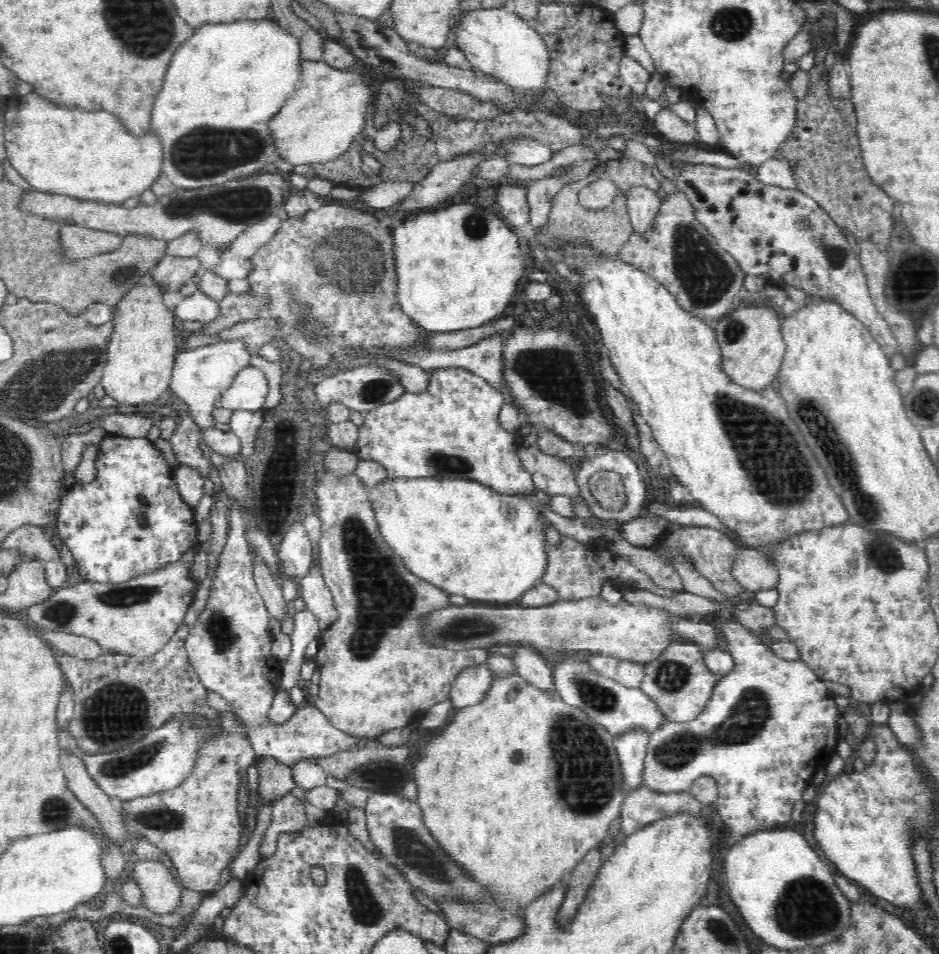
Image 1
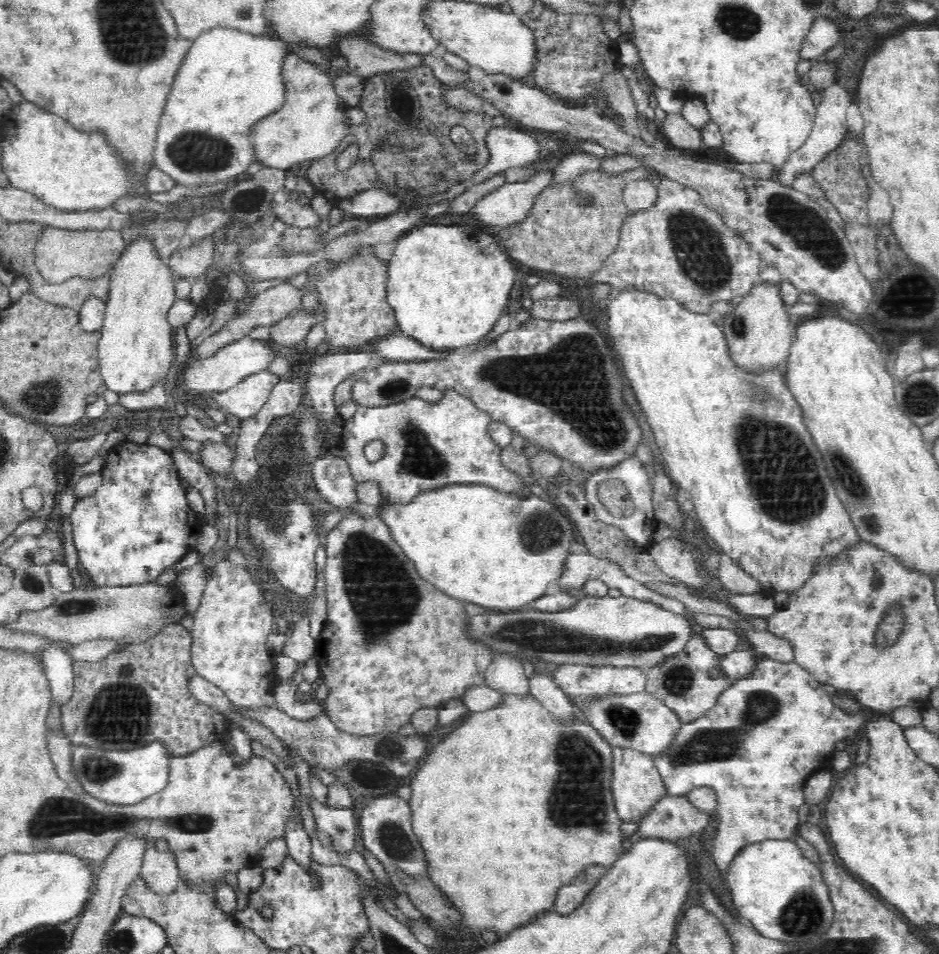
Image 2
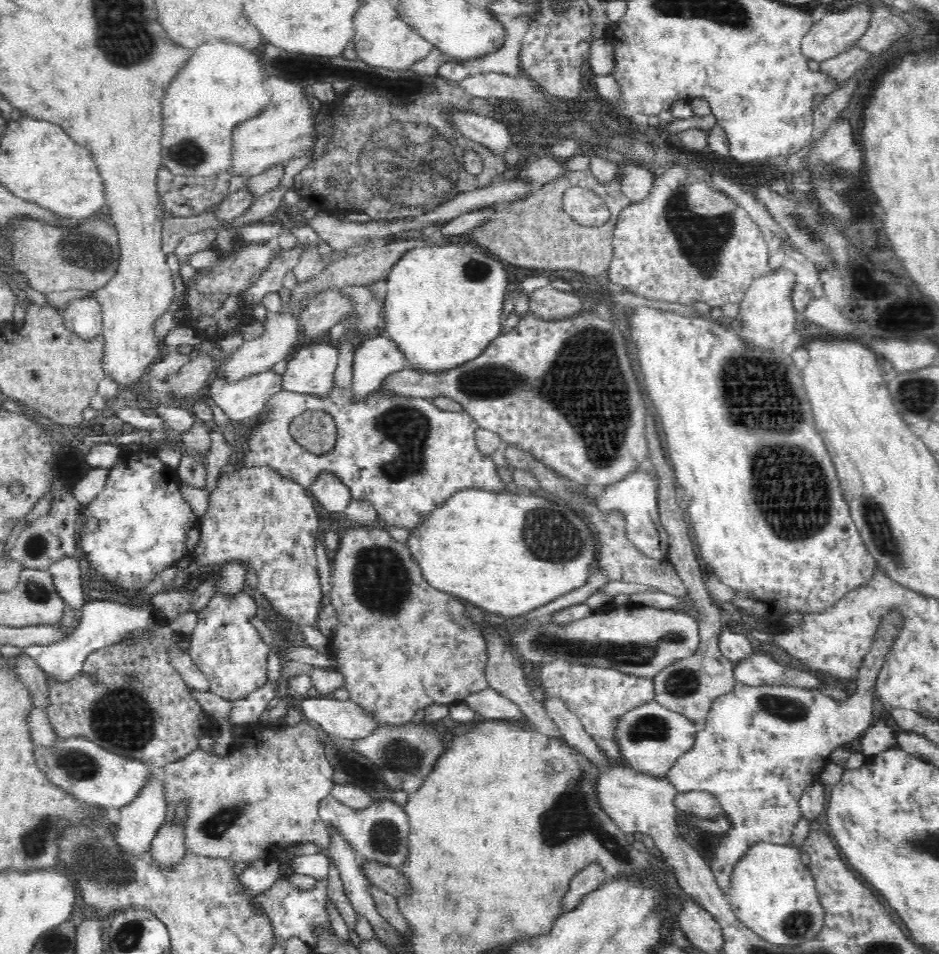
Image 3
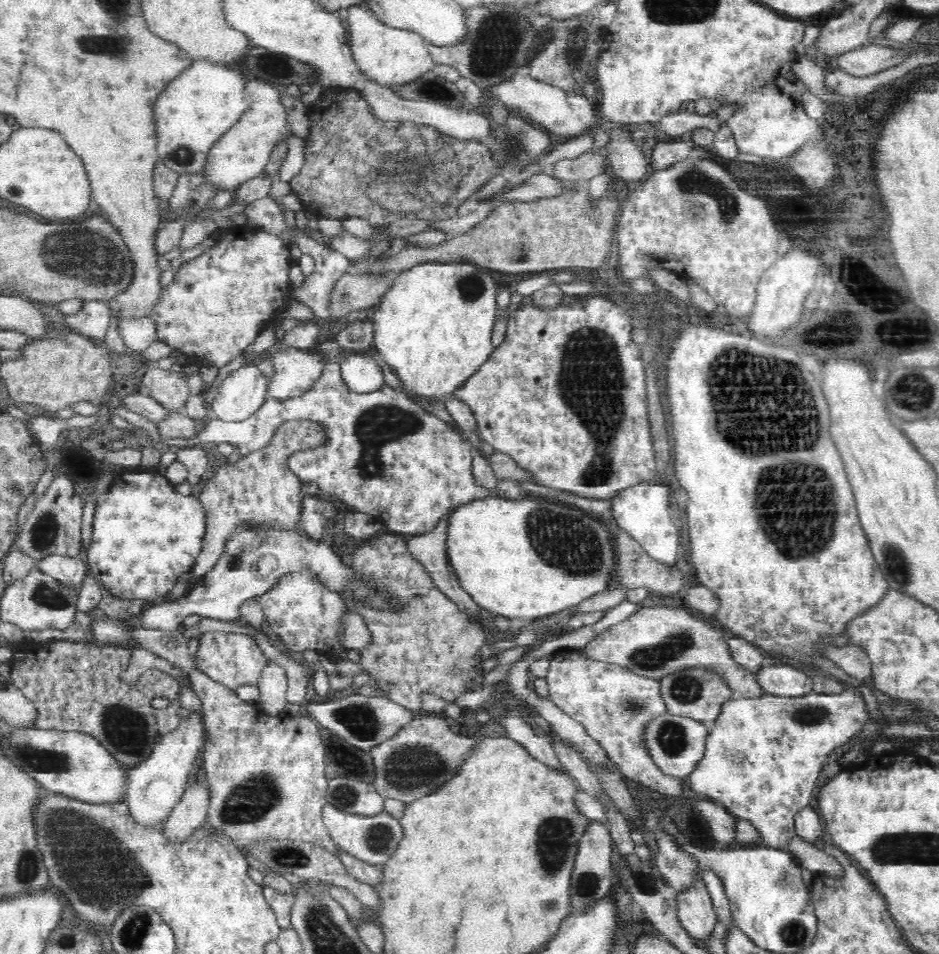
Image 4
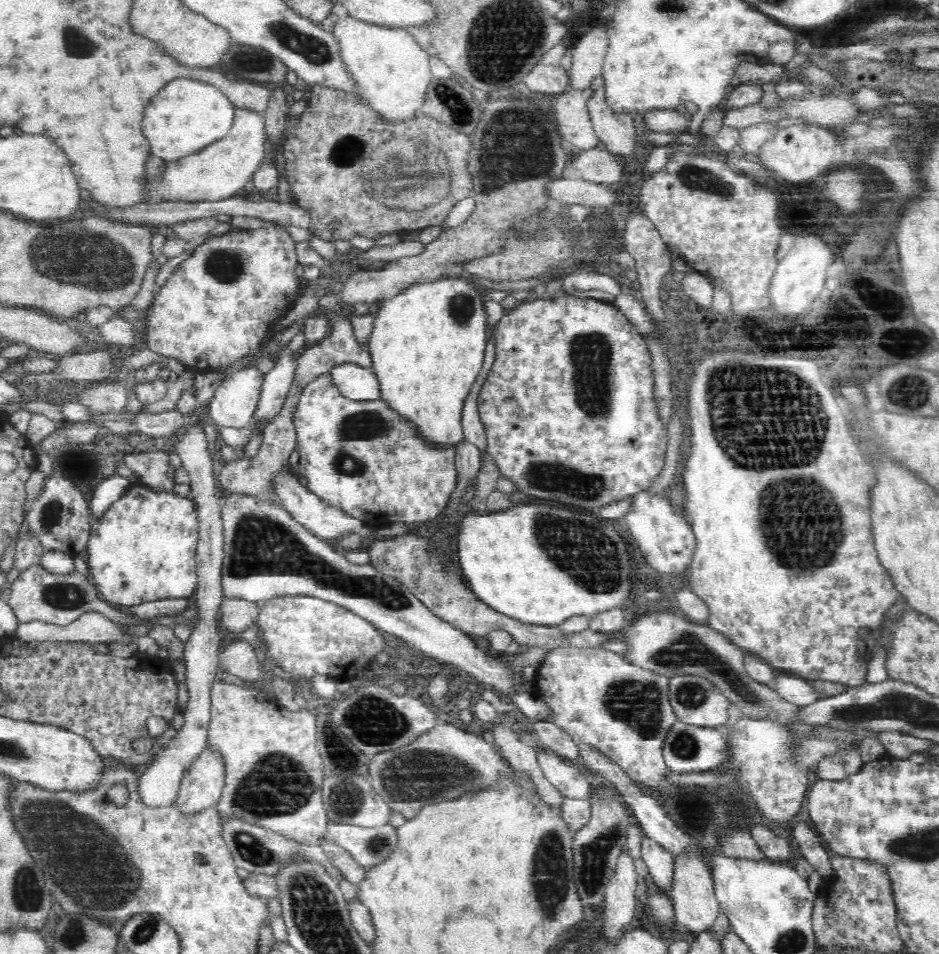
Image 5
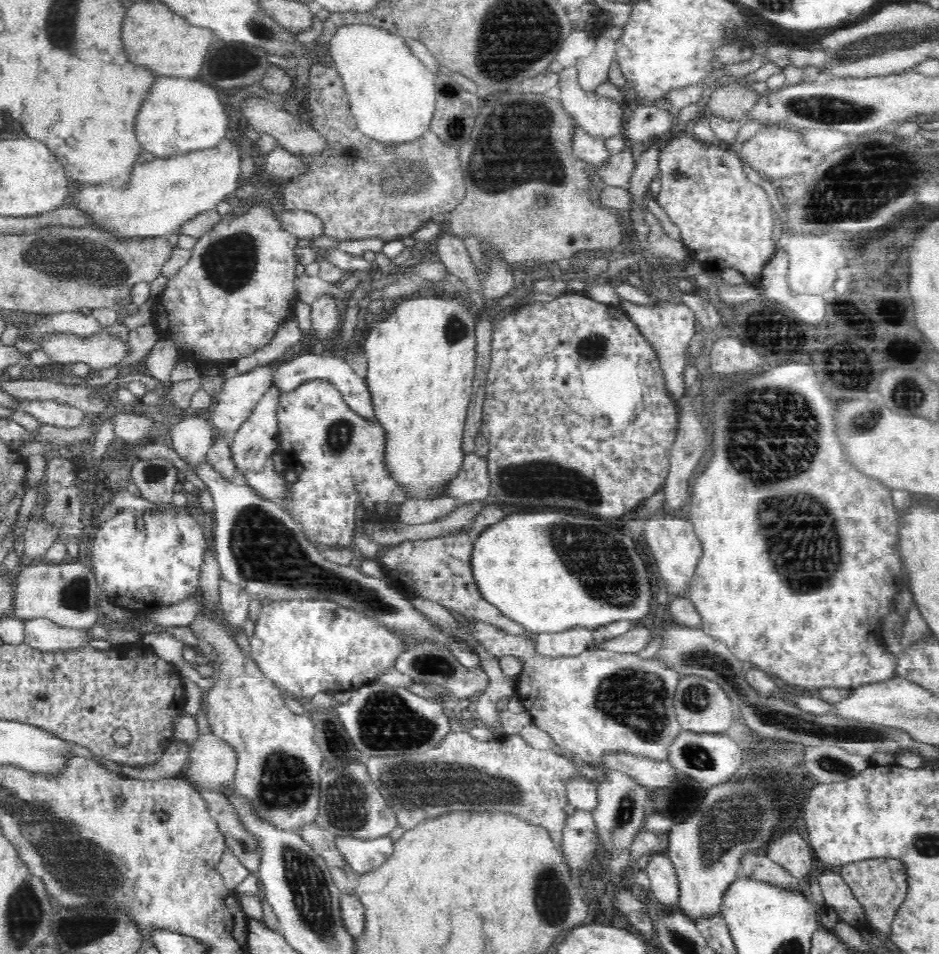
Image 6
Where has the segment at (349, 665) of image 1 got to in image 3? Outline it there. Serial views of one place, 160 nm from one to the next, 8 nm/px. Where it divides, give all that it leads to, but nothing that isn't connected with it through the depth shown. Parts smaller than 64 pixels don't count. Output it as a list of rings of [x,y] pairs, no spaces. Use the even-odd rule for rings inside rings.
[[[350,528],[343,532],[340,537],[339,547],[334,557],[334,571],[331,573],[331,591],[328,597],[330,604],[338,610],[341,618],[341,625],[337,630],[333,642],[330,642],[328,655],[338,662],[338,670],[345,676],[345,687],[349,691],[349,699],[359,702],[368,709],[379,711],[379,722],[384,725],[402,725],[414,718],[414,714],[420,709],[425,709],[431,704],[457,704],[462,702],[470,693],[480,692],[489,687],[485,670],[487,667],[486,647],[480,637],[480,631],[474,623],[468,621],[464,605],[454,595],[438,590],[431,586],[431,583],[424,578],[423,569],[413,558],[412,551],[408,545],[396,542],[396,539],[387,531],[386,528]]]

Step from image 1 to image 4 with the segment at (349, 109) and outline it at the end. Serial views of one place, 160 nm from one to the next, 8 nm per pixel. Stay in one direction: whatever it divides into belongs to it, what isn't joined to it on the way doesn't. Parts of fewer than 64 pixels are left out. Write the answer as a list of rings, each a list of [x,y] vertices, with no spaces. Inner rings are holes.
[[[245,81],[244,84],[244,101],[248,103],[248,109],[241,114],[241,118],[232,129],[224,133],[213,145],[208,154],[205,155],[204,163],[201,164],[200,170],[196,172],[196,176],[200,177],[201,184],[208,185],[210,189],[219,191],[236,192],[246,181],[256,178],[260,172],[264,171],[270,158],[270,152],[274,148],[274,144],[286,135],[291,136],[287,132],[286,118],[284,115],[284,107],[280,105],[278,99],[278,90],[280,87],[265,83],[264,81]]]

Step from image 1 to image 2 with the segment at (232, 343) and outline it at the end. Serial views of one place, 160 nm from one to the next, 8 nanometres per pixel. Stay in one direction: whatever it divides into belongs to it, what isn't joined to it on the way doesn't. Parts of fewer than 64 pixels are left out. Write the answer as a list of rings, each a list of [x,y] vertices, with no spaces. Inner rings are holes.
[[[247,336],[230,344],[230,346],[226,346],[226,348],[222,348],[222,350],[218,350],[212,358],[196,361],[195,363],[190,362],[186,367],[182,382],[184,382],[189,392],[194,394],[208,395],[215,391],[226,391],[228,388],[242,382],[242,380],[246,380],[246,378],[250,378],[258,372],[268,370],[267,368],[272,364],[272,360],[279,356],[279,349],[280,347],[272,341],[272,338],[268,341],[262,341],[252,340]]]

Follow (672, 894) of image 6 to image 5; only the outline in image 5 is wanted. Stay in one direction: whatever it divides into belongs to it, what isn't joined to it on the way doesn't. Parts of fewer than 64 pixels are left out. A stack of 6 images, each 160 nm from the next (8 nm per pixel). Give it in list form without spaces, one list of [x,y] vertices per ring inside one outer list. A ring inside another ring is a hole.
[[[645,836],[642,842],[642,859],[648,867],[650,891],[669,895],[673,889],[675,856]]]

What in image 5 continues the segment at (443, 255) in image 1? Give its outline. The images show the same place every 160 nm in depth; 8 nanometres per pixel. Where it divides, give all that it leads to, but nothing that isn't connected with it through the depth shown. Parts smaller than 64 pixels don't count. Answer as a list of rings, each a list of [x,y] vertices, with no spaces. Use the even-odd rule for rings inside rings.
[[[441,278],[432,284],[414,285],[398,296],[386,299],[365,343],[371,357],[371,372],[380,388],[380,401],[412,429],[421,445],[430,450],[452,450],[465,440],[463,410],[483,366],[487,341],[482,294],[466,278]]]

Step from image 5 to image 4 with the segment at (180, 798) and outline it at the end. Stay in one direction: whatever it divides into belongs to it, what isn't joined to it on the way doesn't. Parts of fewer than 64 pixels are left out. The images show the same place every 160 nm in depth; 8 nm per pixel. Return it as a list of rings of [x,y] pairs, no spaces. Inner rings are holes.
[[[200,770],[198,780],[190,784],[184,792],[183,798],[174,806],[168,818],[168,835],[171,838],[186,838],[193,834],[193,831],[201,824],[206,822],[210,804],[212,804],[212,785],[208,782],[207,772]]]

